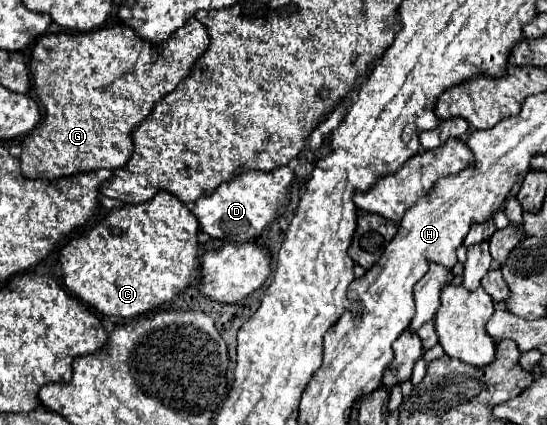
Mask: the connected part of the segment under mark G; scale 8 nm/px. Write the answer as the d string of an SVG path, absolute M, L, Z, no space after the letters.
M188 19L168 41L160 45L150 45L134 37L132 29L124 25L102 27L88 33L46 33L36 39L32 45L30 75L38 99L44 105L44 119L40 119L38 129L28 133L22 141L22 153L18 157L22 175L28 179L54 181L80 171L122 169L134 149L130 141L130 129L144 121L154 103L170 93L174 85L182 81L182 77L186 77L190 65L206 51L206 45L210 45L206 27L196 19Z

